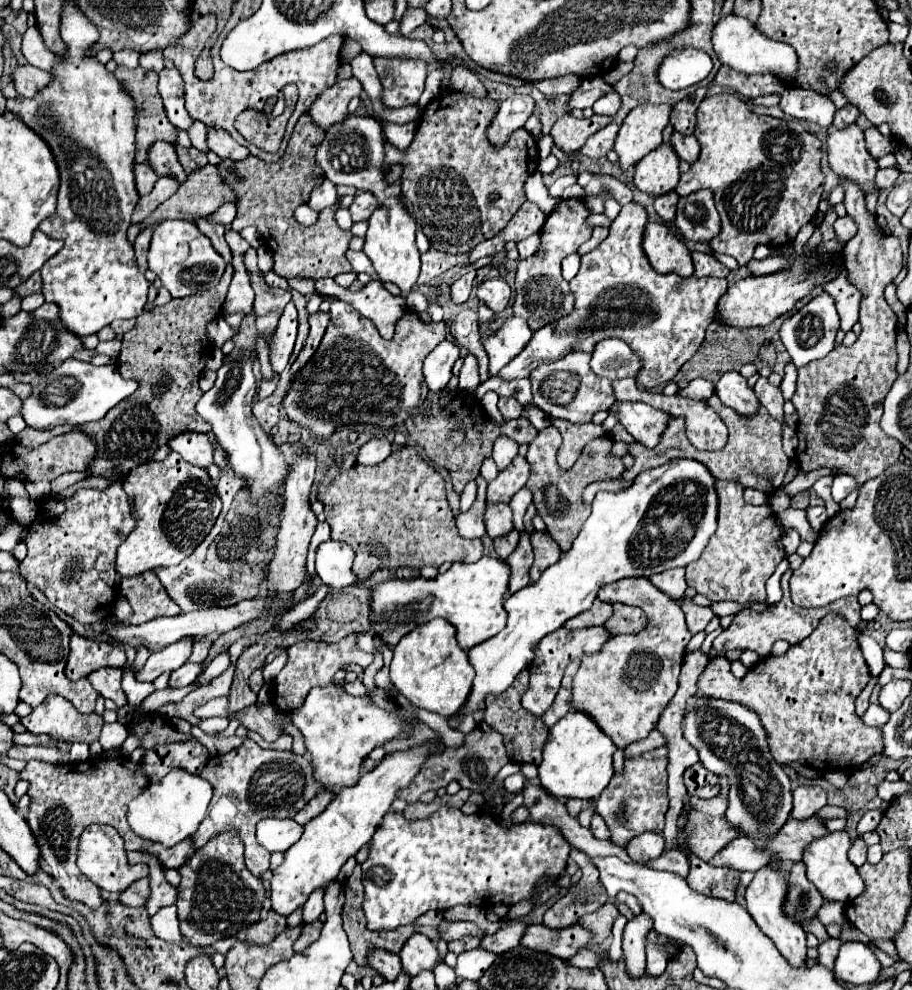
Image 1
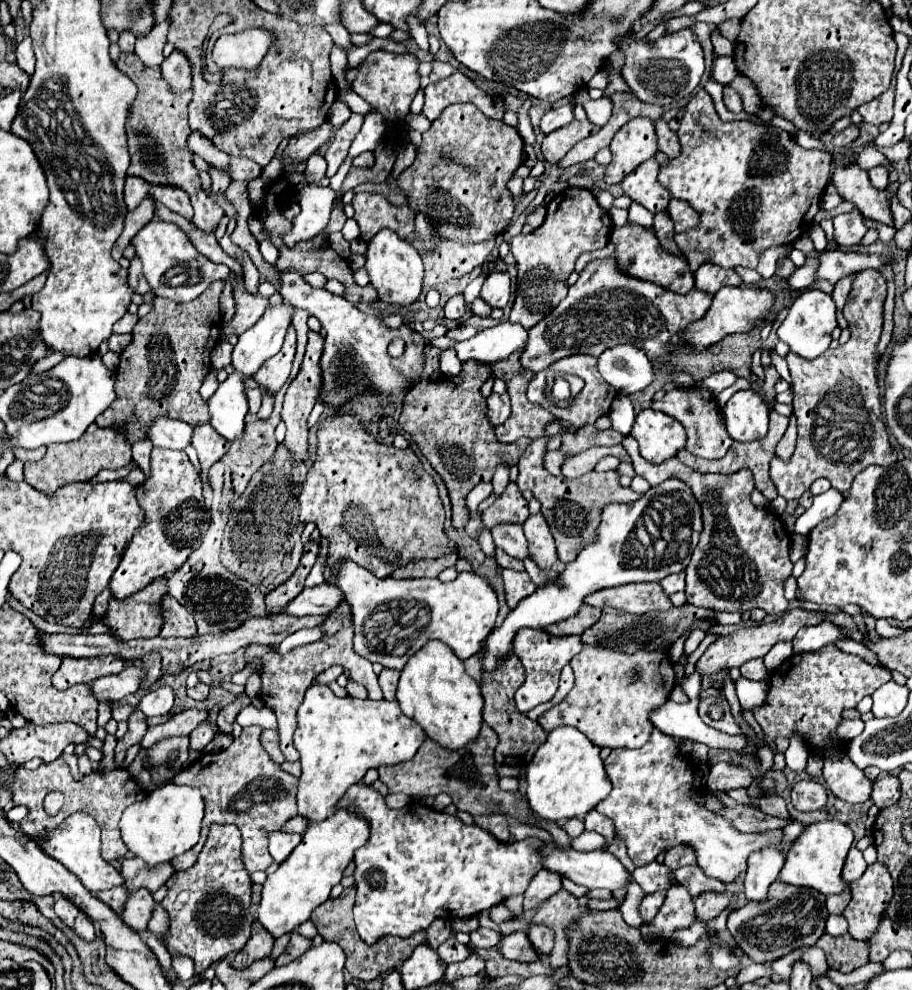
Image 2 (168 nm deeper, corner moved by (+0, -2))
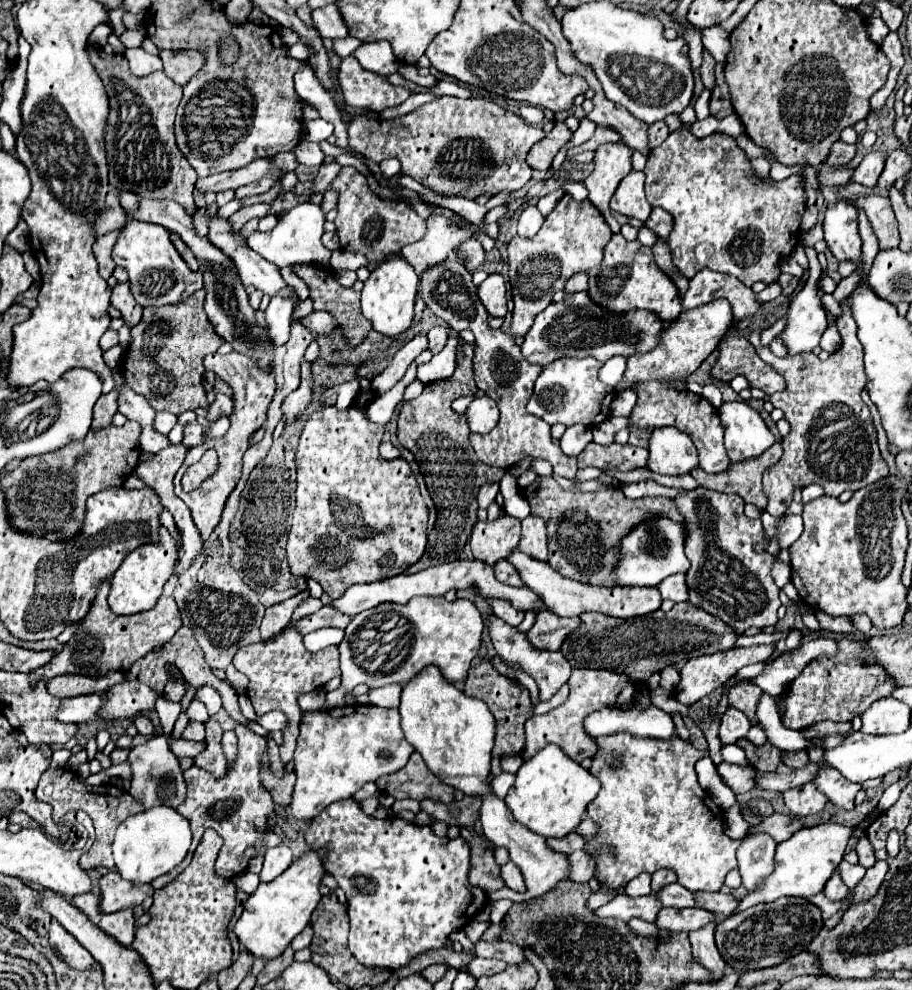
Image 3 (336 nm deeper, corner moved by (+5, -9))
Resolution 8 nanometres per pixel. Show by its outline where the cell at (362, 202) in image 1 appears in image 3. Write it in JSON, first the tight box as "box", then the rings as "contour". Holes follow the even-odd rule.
{"box":[332,166,426,262],"contour":[[[344,166],[340,176],[332,184],[334,190],[340,192],[338,198],[338,216],[334,220],[338,236],[340,236],[340,248],[348,252],[360,252],[370,262],[380,262],[392,252],[400,252],[406,244],[412,244],[420,240],[426,232],[426,220],[420,218],[406,202],[394,202],[378,198],[368,182],[366,176],[360,174],[352,166]]]}

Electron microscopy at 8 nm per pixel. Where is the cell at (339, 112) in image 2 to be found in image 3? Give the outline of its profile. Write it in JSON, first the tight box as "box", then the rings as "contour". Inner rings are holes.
{"box":[306,118,334,142],"contour":[[[322,118],[318,120],[312,120],[306,124],[306,140],[312,140],[312,142],[320,142],[320,140],[326,140],[334,134],[334,126]]]}

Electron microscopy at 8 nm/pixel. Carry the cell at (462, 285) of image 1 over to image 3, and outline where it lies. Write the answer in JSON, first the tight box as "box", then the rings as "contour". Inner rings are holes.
{"box":[428,324,450,354],"contour":[[[436,324],[428,330],[428,350],[432,350],[432,354],[438,354],[444,346],[446,346],[446,340],[450,336],[450,326],[448,324]]]}

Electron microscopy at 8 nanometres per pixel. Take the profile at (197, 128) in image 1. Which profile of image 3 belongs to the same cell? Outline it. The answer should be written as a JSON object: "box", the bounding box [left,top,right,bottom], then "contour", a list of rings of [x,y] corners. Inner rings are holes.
{"box":[193,203,218,236],"contour":[[[216,203],[198,210],[193,216],[194,229],[198,236],[205,236],[208,232],[208,221],[218,210]]]}

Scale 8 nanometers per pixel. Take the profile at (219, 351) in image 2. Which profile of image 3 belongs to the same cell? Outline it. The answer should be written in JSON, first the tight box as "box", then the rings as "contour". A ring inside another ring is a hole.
{"box":[174,352,276,538],"contour":[[[218,352],[216,354],[208,354],[204,358],[204,368],[206,370],[212,370],[216,376],[220,376],[224,382],[228,382],[228,386],[234,390],[234,414],[230,416],[230,422],[232,424],[230,424],[228,434],[222,440],[210,440],[206,436],[202,446],[188,450],[186,460],[184,460],[184,466],[178,470],[176,478],[174,478],[174,492],[190,508],[192,518],[194,518],[194,524],[198,526],[202,538],[210,536],[210,532],[218,524],[220,514],[222,514],[222,508],[224,508],[224,502],[226,502],[226,496],[234,490],[234,484],[240,478],[240,472],[242,472],[242,454],[248,448],[250,434],[254,430],[258,430],[266,422],[266,412],[268,412],[268,406],[270,406],[272,396],[276,392],[276,372],[274,372],[274,366],[270,366],[270,368],[264,370],[252,358],[248,358],[244,354],[238,354],[238,352],[232,352],[232,354],[226,354],[226,356],[222,356]],[[202,448],[214,448],[218,452],[218,470],[212,476],[208,476],[196,490],[184,492],[182,490],[182,484],[180,484],[182,474],[184,474],[184,470],[190,464],[196,462],[196,458],[202,456]]]}

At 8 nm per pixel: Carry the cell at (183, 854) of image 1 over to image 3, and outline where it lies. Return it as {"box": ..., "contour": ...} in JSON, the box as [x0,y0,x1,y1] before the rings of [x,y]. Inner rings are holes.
{"box":[100,872,154,912],"contour":[[[108,872],[100,880],[102,912],[118,912],[124,908],[140,906],[148,896],[154,894],[152,884],[134,884],[120,876],[120,872]]]}

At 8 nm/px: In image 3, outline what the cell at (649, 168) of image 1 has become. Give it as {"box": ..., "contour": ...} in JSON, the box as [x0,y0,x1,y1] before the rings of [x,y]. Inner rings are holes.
{"box":[610,170,652,222],"contour":[[[632,170],[620,182],[620,188],[614,192],[614,196],[610,200],[610,208],[624,216],[634,216],[642,222],[648,220],[652,206],[648,204],[646,196],[644,196],[644,172]]]}

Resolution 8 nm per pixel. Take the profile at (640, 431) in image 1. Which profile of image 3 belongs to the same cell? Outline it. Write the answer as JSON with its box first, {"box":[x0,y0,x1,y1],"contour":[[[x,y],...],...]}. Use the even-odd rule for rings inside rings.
{"box":[648,428,698,474],"contour":[[[656,428],[648,440],[648,468],[658,474],[688,474],[698,466],[698,452],[678,428]]]}

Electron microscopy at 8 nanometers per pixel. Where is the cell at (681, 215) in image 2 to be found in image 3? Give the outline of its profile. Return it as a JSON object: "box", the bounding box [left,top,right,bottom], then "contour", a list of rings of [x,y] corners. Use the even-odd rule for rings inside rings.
{"box":[646,208,674,240],"contour":[[[654,208],[652,214],[650,214],[650,218],[646,220],[646,226],[652,228],[652,230],[658,234],[658,237],[666,240],[668,234],[672,232],[672,228],[674,228],[674,218],[672,218],[666,210]]]}

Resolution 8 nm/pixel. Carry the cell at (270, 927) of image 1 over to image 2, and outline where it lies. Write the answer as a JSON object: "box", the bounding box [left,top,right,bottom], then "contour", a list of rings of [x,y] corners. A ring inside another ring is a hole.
{"box":[231,929,275,969],"contour":[[[265,929],[253,933],[251,939],[247,941],[247,945],[245,945],[239,953],[233,955],[231,967],[235,967],[235,969],[245,969],[245,967],[249,967],[251,963],[255,963],[255,961],[259,961],[259,959],[269,957],[271,947],[273,947],[273,941],[275,941],[275,939],[273,939]]]}

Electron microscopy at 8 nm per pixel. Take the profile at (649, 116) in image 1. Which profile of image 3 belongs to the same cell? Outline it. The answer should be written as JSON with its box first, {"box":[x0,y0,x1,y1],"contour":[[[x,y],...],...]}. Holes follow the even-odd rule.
{"box":[582,142,634,232],"contour":[[[608,142],[596,150],[594,170],[582,184],[588,188],[588,200],[602,212],[604,220],[612,228],[612,232],[620,232],[620,224],[612,218],[610,198],[618,188],[622,178],[632,172],[632,154],[634,150],[624,142]]]}

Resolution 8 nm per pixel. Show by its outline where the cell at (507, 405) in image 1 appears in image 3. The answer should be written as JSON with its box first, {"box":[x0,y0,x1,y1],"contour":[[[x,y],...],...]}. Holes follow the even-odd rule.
{"box":[466,396,500,434],"contour":[[[482,396],[468,406],[466,416],[468,416],[468,424],[472,432],[486,434],[498,424],[500,412],[498,412],[498,404],[490,396]]]}

